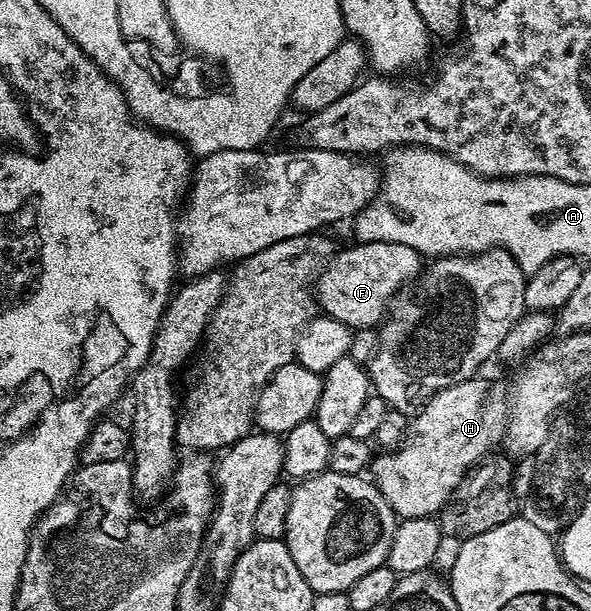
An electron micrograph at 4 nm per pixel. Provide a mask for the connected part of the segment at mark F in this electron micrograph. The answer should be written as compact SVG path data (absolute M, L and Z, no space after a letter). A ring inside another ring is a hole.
M361 243L336 250L317 275L317 303L322 314L341 321L352 329L378 328L395 294L404 290L421 270L421 256L409 245L396 243Z

